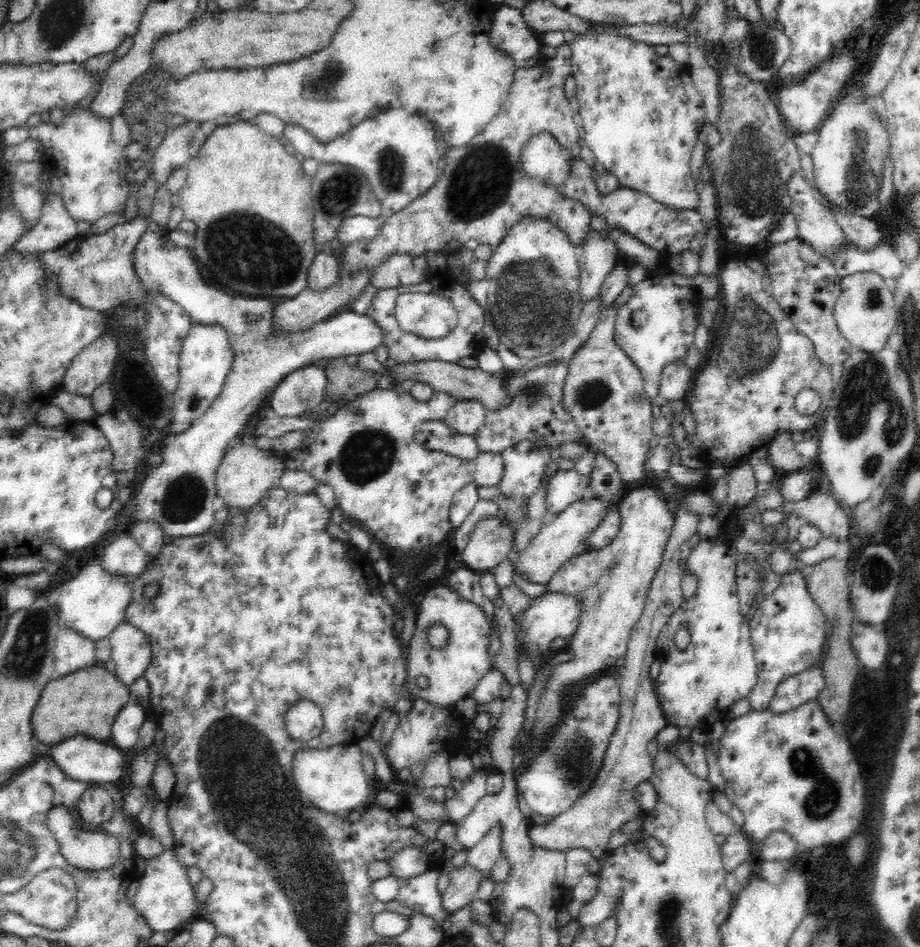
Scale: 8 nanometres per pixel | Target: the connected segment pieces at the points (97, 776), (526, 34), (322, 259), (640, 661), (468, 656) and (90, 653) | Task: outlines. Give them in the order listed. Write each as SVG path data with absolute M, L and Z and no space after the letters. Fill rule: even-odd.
M76 735L60 740L58 744L50 746L49 749L50 758L56 762L56 765L60 766L68 777L77 781L103 786L106 783L116 783L125 773L124 768L126 769L127 762L122 749L114 745L109 746L103 741L94 740L86 735Z
M503 4L492 16L488 39L492 48L496 46L512 57L516 69L524 68L526 60L538 54L543 46L540 35L526 25L522 10Z
M329 252L318 253L310 265L307 274L307 289L322 291L333 286L339 280L342 261Z
M683 501L682 506L678 507L676 520L673 520L672 532L662 562L648 589L643 613L628 639L624 664L617 670L621 678L619 719L604 751L603 767L598 771L596 782L589 786L568 810L552 817L547 824L531 824L528 838L534 848L541 846L548 850L560 851L586 848L592 857L602 860L608 852L608 840L612 832L619 830L625 822L634 820L639 814L642 816L644 811L634 798L634 788L642 782L650 781L653 776L653 759L648 755L646 745L669 724L658 700L655 682L650 676L650 665L655 661L660 632L668 623L671 614L676 612L683 602L681 546L697 532L698 524L699 516L695 512L687 512Z
M446 584L428 590L417 603L414 634L405 657L408 662L406 694L409 697L422 698L438 707L453 707L458 700L467 698L480 682L480 678L493 668L488 653L490 636L491 624L480 606L462 598ZM433 625L442 625L450 633L450 639L444 648L436 649L428 643L429 629ZM418 676L426 676L428 685L423 688L418 686Z
M59 626L54 647L56 676L66 676L75 670L99 664L94 656L94 642L95 640L81 636L72 628Z

